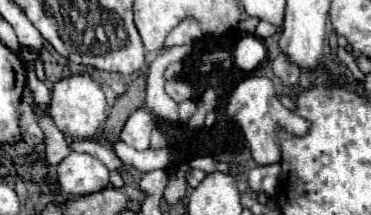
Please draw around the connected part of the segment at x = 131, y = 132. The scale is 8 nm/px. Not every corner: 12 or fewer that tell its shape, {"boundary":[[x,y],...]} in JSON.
{"boundary":[[137,109],[125,123],[121,141],[147,149],[157,117]]}

